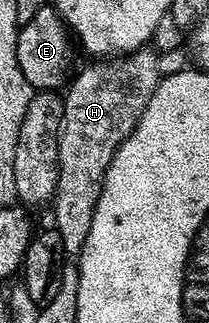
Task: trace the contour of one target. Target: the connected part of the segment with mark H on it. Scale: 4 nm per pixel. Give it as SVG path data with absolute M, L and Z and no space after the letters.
M141 48L115 60L96 60L67 83L58 136L60 171L56 197L50 203L50 211L56 217L54 229L62 236L65 255L79 255L86 244L106 168L110 168L110 160L114 160L114 152L118 152L126 136L134 132L146 104L150 104L150 96L154 96L154 88L158 88L161 74L157 55L152 48Z

